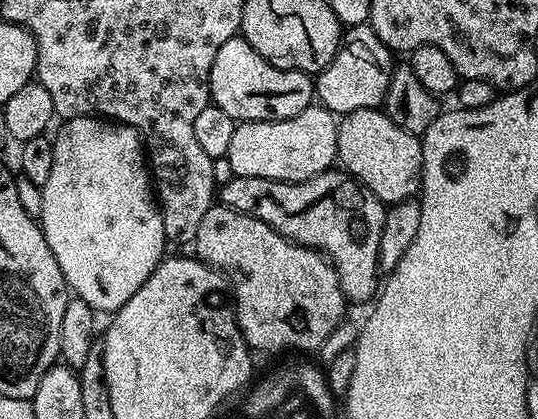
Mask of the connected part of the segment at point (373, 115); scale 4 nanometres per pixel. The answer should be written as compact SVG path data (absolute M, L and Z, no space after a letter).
M380 108L348 113L336 126L336 158L351 179L369 188L385 206L413 199L420 191L424 171L421 137L410 134Z

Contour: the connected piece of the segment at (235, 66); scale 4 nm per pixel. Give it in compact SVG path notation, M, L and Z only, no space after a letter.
M237 34L222 45L222 50L218 50L218 54L214 54L214 66L210 66L210 78L208 79L208 95L211 103L226 110L226 114L230 114L230 118L237 122L285 120L294 118L302 114L302 110L313 107L314 80L309 73L299 72L293 68L279 68L266 62L266 58L262 58L262 54L258 54L258 50L250 46L250 42L246 42L243 36Z

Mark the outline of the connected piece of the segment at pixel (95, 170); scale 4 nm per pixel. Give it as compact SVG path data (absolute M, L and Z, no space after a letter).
M97 115L75 116L69 120L64 120L61 125L60 133L54 136L52 140L54 167L50 169L50 178L46 178L46 182L40 190L42 214L38 217L38 223L40 229L44 231L44 237L54 254L54 258L58 258L58 266L74 296L88 303L96 314L102 314L102 312L115 314L123 304L130 302L130 298L134 298L134 294L144 285L146 278L150 278L150 274L154 274L154 270L166 256L166 251L164 252L164 248L166 249L164 219L160 213L160 205L154 195L154 181L150 175L150 165L146 159L146 145L136 128Z

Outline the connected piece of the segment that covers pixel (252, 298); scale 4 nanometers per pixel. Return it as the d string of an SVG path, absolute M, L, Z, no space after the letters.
M214 206L210 210L206 210L206 218L202 218L202 223L198 225L198 234L196 235L196 239L194 241L194 249L196 248L195 255L199 257L199 259L203 260L205 264L210 265L210 267L219 270L221 273L229 274L228 272L233 272L234 275L240 276L240 281L235 281L234 284L234 307L236 310L236 321L238 322L238 326L240 327L240 331L244 334L244 340L248 343L249 349L253 353L259 354L259 352L312 352L315 353L317 350L323 346L323 343L326 342L326 338L330 337L336 327L345 322L346 315L344 315L344 307L346 307L346 301L344 299L344 291L342 290L342 286L340 285L340 279L338 278L338 274L334 270L334 266L330 261L328 261L328 257L324 255L323 252L317 252L315 248L307 248L304 244L295 244L294 241L288 240L282 234L278 234L275 230L272 229L270 225L266 222L262 222L258 218L254 218L253 216L247 216L245 212L239 212L238 210L230 210L229 208L223 206Z

